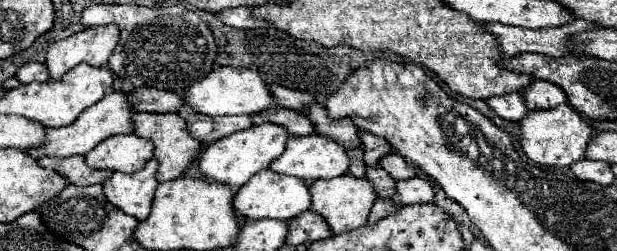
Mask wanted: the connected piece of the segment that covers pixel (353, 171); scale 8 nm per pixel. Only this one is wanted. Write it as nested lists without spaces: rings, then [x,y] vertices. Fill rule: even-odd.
[[[355,148],[355,150],[349,150],[349,156],[351,156],[351,168],[349,168],[349,174],[351,176],[357,176],[357,178],[365,178],[365,162],[363,162],[363,150],[361,148]]]

